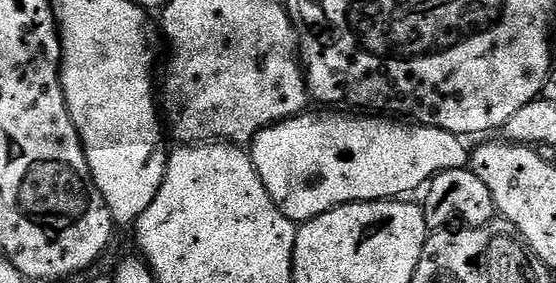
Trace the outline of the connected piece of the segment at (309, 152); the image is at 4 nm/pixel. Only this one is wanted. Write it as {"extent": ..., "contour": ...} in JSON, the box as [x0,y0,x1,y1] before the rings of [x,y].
{"extent":[251,113,471,225],"contour":[[[373,113],[309,114],[295,115],[264,127],[251,140],[253,164],[267,193],[271,193],[271,201],[298,225],[344,203],[375,203],[378,199],[408,196],[408,191],[420,192],[439,172],[469,167],[471,163],[470,148],[465,148],[466,140],[438,127],[423,127],[412,121],[378,117]]]}

